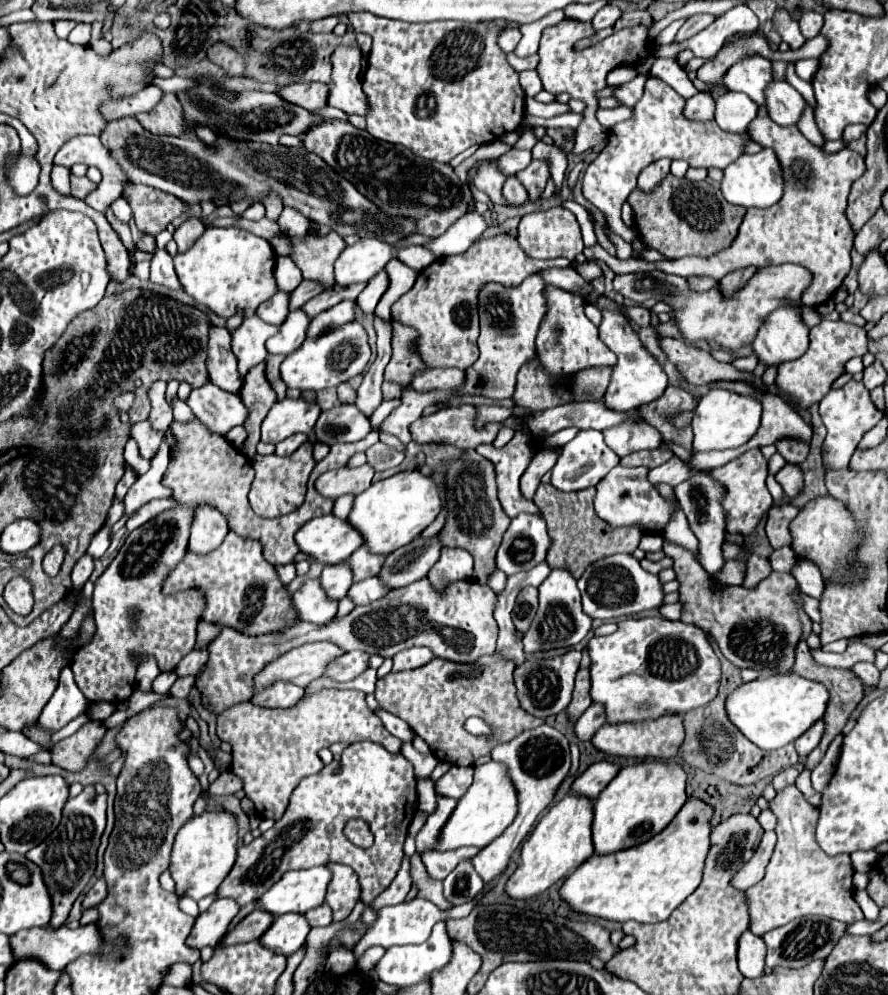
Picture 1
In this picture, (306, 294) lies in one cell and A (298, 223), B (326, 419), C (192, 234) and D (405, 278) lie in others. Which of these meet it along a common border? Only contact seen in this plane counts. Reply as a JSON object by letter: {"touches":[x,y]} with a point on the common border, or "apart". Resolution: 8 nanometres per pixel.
{"A":"apart","B":"apart","C":"apart","D":"apart"}

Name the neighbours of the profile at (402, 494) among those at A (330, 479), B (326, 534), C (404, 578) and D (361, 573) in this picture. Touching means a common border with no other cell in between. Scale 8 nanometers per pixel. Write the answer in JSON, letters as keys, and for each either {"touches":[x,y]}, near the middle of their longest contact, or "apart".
{"A":{"touches":[364,490]},"B":{"touches":[356,530]},"C":{"touches":[402,546]},"D":{"touches":[372,552]}}

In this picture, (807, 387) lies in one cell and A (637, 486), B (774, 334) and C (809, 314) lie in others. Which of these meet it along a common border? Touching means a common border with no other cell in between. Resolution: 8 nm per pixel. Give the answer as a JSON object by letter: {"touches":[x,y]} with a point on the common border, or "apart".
{"A":"apart","B":{"touches":[802,354]},"C":{"touches":[816,324]}}

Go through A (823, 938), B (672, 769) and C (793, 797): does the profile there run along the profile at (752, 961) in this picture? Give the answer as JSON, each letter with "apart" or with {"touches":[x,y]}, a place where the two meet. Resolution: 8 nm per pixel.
{"A":{"touches":[766,950]},"B":"apart","C":{"touches":[754,933]}}

